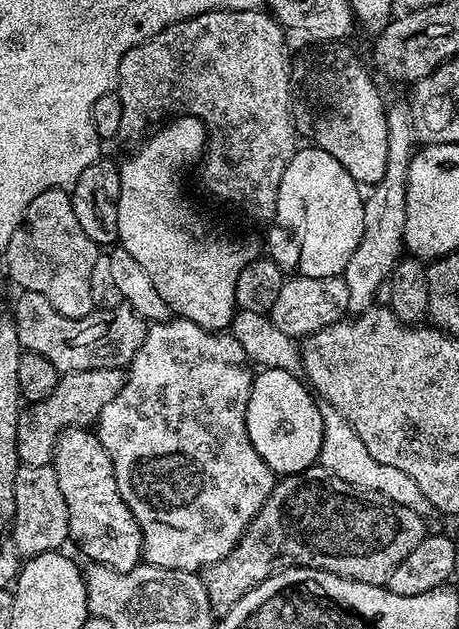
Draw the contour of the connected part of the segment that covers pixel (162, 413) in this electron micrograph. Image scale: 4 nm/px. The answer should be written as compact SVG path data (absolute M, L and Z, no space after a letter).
M171 318L151 323L147 327L144 342L125 369L125 373L126 381L120 394L116 394L116 398L112 398L108 406L104 406L96 425L96 434L104 450L108 450L108 458L112 458L112 470L116 474L116 486L120 490L120 498L126 503L128 510L132 510L142 531L142 554L145 563L155 564L168 570L201 573L210 565L223 560L236 546L236 542L240 542L240 538L246 533L246 528L256 518L256 514L260 514L264 502L268 502L276 483L276 474L270 469L268 462L264 462L264 458L256 454L256 446L252 446L248 438L246 425L248 394L252 394L255 369L252 367L248 354L244 354L244 346L236 342L233 334L227 334L225 331L209 332L196 326L196 322Z

